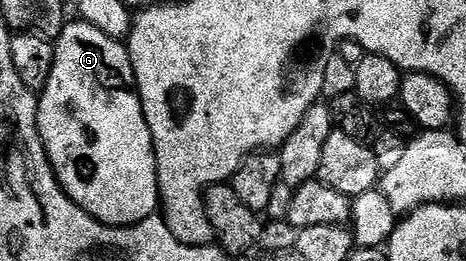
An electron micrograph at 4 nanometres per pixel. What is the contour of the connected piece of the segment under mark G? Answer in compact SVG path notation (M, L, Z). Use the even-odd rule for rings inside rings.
M64 23L63 33L54 41L53 70L49 82L37 96L37 122L47 161L51 163L63 193L93 219L113 228L140 224L145 218L156 215L160 207L159 179L153 138L143 117L139 93L135 91L131 56L120 41L101 34L97 26L74 23Z

